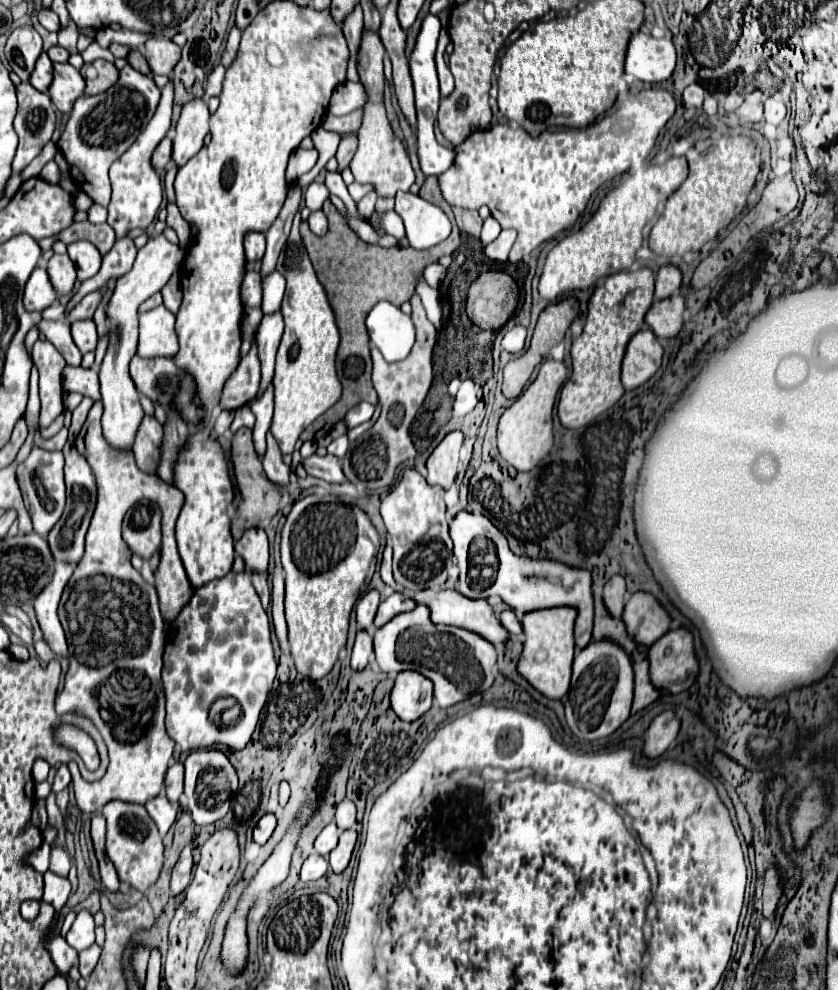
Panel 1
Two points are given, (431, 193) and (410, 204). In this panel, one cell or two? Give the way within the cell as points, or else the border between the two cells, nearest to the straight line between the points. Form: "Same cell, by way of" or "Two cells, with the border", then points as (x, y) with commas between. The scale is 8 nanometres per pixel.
Two cells, with the border (418, 195), (425, 199), (425, 201), (440, 207), (451, 221), (450, 236), (441, 243), (438, 243), (438, 245), (425, 250)

